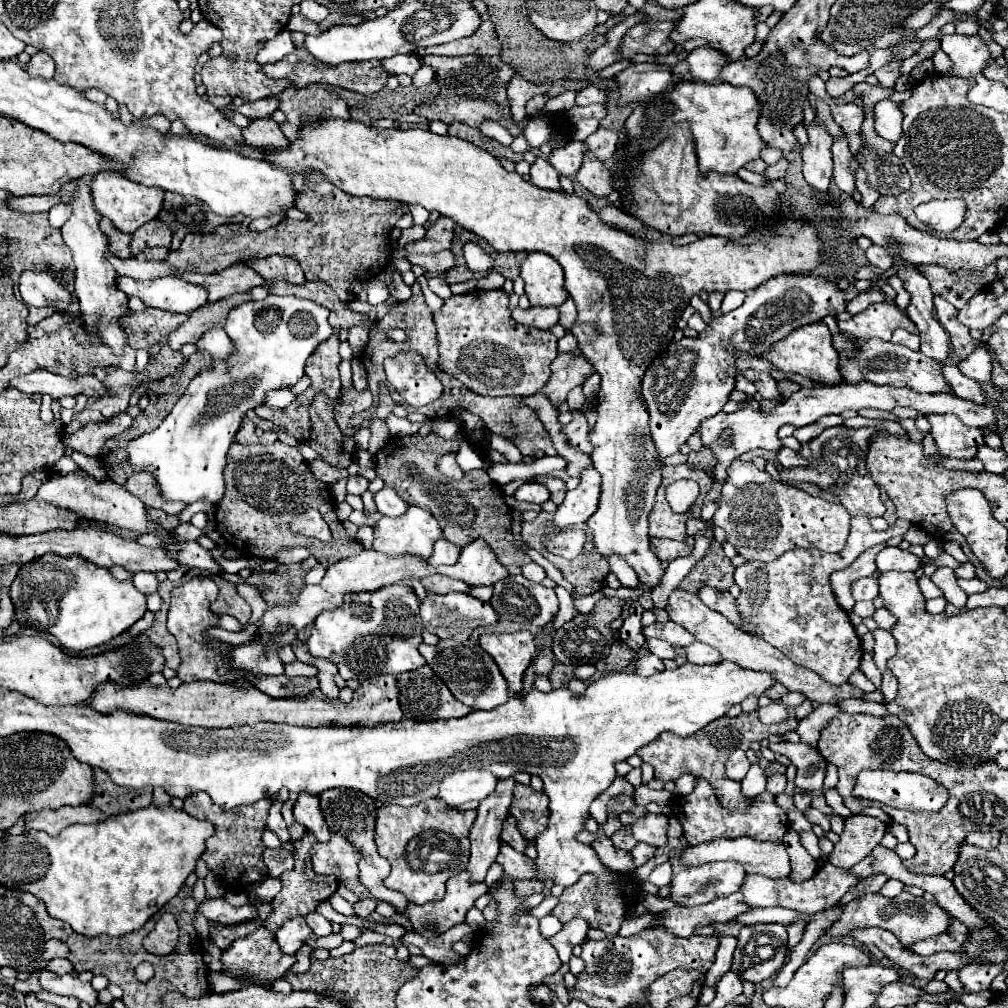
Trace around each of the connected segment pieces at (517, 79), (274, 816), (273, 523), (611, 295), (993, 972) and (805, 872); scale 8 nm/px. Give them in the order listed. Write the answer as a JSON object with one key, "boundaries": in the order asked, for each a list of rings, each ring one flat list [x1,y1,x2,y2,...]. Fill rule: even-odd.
{"boundaries":[[[513,75,509,87,507,87,507,95,509,95,509,101,511,101,511,113,513,113,513,119,515,121,521,121,527,113,525,113,525,105,531,97,535,95,543,95,547,93,551,87,551,83,545,83,545,85,535,85,527,79,523,79,521,75]],[[281,793,281,797,277,799,277,801,273,801,273,805,271,805,271,811,269,811,269,817,267,817,267,829,271,829,271,831,275,831,277,835,279,835,279,839,281,839,281,843,287,843,289,841,289,833,287,833,287,825,285,825,285,821,283,821,283,817,281,817,281,803,287,799,287,793]],[[281,441,271,443,267,447,233,443,227,453,223,479,225,495,221,503,217,503,215,511,217,531,227,539,231,547,235,547,237,543,235,549,239,549,243,555,275,559,275,555,285,547,307,547,309,551,313,551,313,555,323,567,329,567,331,563,337,563,341,559,347,559,349,555,363,551,361,543,346,535,342,523,337,521,329,485,323,485,315,479,315,475,307,469,307,461,297,449,287,447],[311,507,323,507,323,519,333,531,333,539,329,543,297,535,289,529,293,515,299,515,303,509]],[[325,119,325,121,313,121,313,123,307,123,307,125,301,125,299,129,299,139,289,143,287,149,259,149,259,147,251,147,247,143,233,143,233,139,225,139,225,143,209,143,203,135,193,135,189,133,193,139,205,143,205,145,213,145,217,149,231,149,231,151,237,151,237,153,243,153,247,157,257,157,257,159,263,159,263,161,269,161,277,167,285,167,287,171,291,173,297,173,297,175,307,175,307,173,319,173,319,175,325,175,325,179,329,179,329,183,333,183,335,187,339,187,341,191,349,193,349,195,357,195,357,197,373,197,373,199,389,199,389,201,399,201,399,203,407,203,407,205,421,205,425,207,427,211,439,211,441,215,445,217,451,217,455,223,459,223,463,229,483,237,493,249,497,251,543,251,547,255,551,255,565,271,565,289,569,291,569,295,573,297,575,305,577,305,577,321,569,327,569,331,575,335,577,343,579,343,579,351,593,363,595,371,601,375,601,389,599,389,599,405,597,405,597,423,595,423,595,429,593,433,589,435,589,441,593,443,595,451,591,455,593,459,593,467,601,473,603,477,603,483,601,483,601,499,599,499,599,509,589,517,587,525,589,529,593,531,593,541,595,541,595,549,603,555,603,557,609,557,613,553,619,553,625,557,625,561,629,561,629,565,635,569,635,573,641,577,641,585,647,587,649,591,653,591,659,583,661,583,661,577,665,573,665,569,661,569,661,561,657,559,657,555,651,551,649,547,649,523,647,523,647,515,649,511,653,509,653,503,655,503,655,493,657,493,657,487,661,485,661,463,657,463,657,449,653,447,653,439,651,439,651,431,649,431,649,413,647,413,647,405,641,397,641,379,643,379,643,373,645,369,649,367,649,363,661,353,663,347,667,347,671,341,673,341,673,331,675,331,675,325,677,325,677,319,681,317,683,309,689,305,689,297,699,293,699,291,749,291,749,289,755,289,759,287,761,283,769,281,771,277,777,277,781,273,809,273,813,269,819,267,819,263,823,263,827,259,827,249,823,245,823,241,819,239,817,231,813,225,805,223,801,217,793,215,793,209,789,205,789,195,785,195,785,199,779,203,779,209,777,209,777,217,783,219,781,223,775,223,773,227,765,227,765,229,757,229,757,231,749,231,749,235,745,235,741,241,729,241,725,237,701,237,697,239,695,243,691,245,685,245,685,247,675,247,669,239,665,237,659,237,651,243,641,243,637,241,635,237,619,231,619,229,613,229,609,225,605,225,599,215,579,197,579,195,569,195,569,193,557,193,557,191,545,191,545,189,539,189,527,181,521,179,521,175,517,173,509,173,505,171,499,161,487,153,485,149,479,149,463,139,457,139,457,137,439,137,431,131,423,131,423,129,375,129,375,127,369,127,361,121,351,121,351,119]],[[973,963,973,965,966,965,961,968,958,975,967,993,978,993,989,990,993,979,1001,972,1003,972,1003,963]],[[789,829,783,837,783,843,785,843,785,847,789,851,789,857,791,857,791,875,789,875,789,879,795,881,795,883,811,879,817,869,815,869,815,863,813,863,811,855,799,843,799,835]]]}

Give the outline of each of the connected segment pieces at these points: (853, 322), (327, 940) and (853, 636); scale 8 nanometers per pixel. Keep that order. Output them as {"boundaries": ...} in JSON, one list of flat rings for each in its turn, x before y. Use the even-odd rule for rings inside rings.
{"boundaries":[[[873,303,865,311,853,315,849,321,839,321,839,329,849,335,863,339,877,337,881,341,889,341,897,327,903,327,911,333,919,333,907,313,893,303]],[[311,934,304,944,309,945,313,949,325,948,331,950,333,948,339,947,343,942,343,938,340,934,331,934,326,937,316,937,315,934]],[[861,515,851,519,853,533,841,555,823,553,819,549,793,549,771,563,749,561,739,565,735,569,735,583,741,589,741,597,737,599,741,619,755,627,757,637,765,639,799,667,815,671,833,685,845,683,859,669,863,649,847,611,835,601,829,577,835,571,847,569,865,549,889,541,895,535,903,535,909,527,911,523,897,519,891,529,875,531,869,517]]]}

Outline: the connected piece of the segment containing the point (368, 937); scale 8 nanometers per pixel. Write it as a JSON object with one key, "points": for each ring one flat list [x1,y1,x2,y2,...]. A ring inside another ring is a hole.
{"points":[[367,931,367,933,361,933,353,943,355,943,355,947,363,947,363,945,371,945,371,943,383,943,385,938,385,935,379,935,379,933]]}

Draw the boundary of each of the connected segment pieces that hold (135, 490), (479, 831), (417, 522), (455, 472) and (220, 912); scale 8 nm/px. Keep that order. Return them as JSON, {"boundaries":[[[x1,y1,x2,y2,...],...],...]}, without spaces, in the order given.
{"boundaries":[[[135,473,133,477,129,477,125,483,125,489,135,497,139,497,147,507,163,509,169,515,177,515,187,507,185,503,169,503,161,495,161,491,157,491,157,483,153,483,153,475,147,475,147,473]],[[501,779,493,791,493,795,489,795,489,799,483,799,479,803,477,809,477,821,471,829,471,859,469,859,469,867,467,871,471,873,473,881,481,881,485,879,487,869,493,865,497,853,499,853,499,833,501,833,501,825,509,815,509,805,513,801,513,789,515,789,515,781,509,779]],[[409,507,401,517,383,517,375,525,373,549,389,555,417,555,419,559,429,559,433,543,441,539,443,533,433,515,419,507]],[[443,455,443,457,439,459,439,471,441,471,443,475,451,477,451,479,461,479,461,477,463,477,463,471,459,469,459,465,457,465,457,461,455,461,453,455]],[[223,897,221,899,207,899,197,913,205,915,207,919,213,919,221,925,239,925,239,923,247,923,257,919,257,909,255,905,243,905,243,907,231,907]]]}

